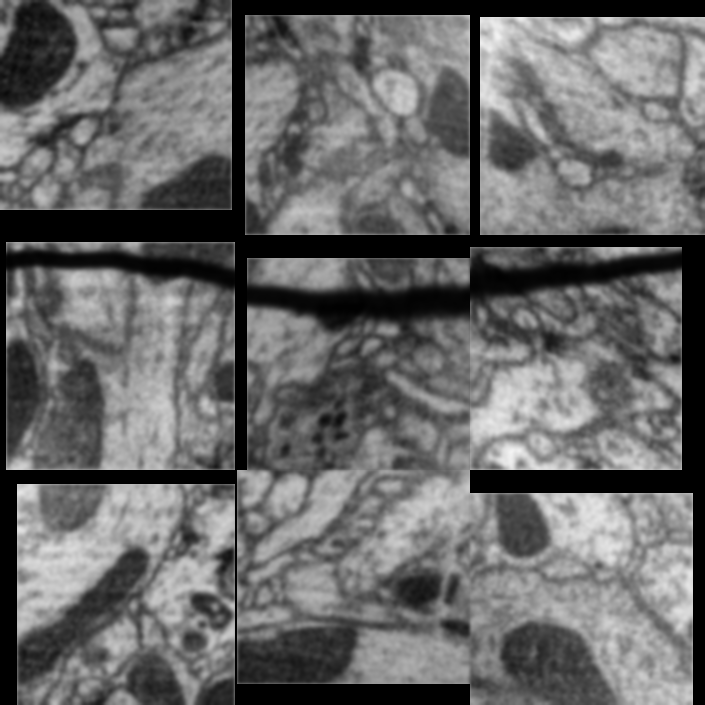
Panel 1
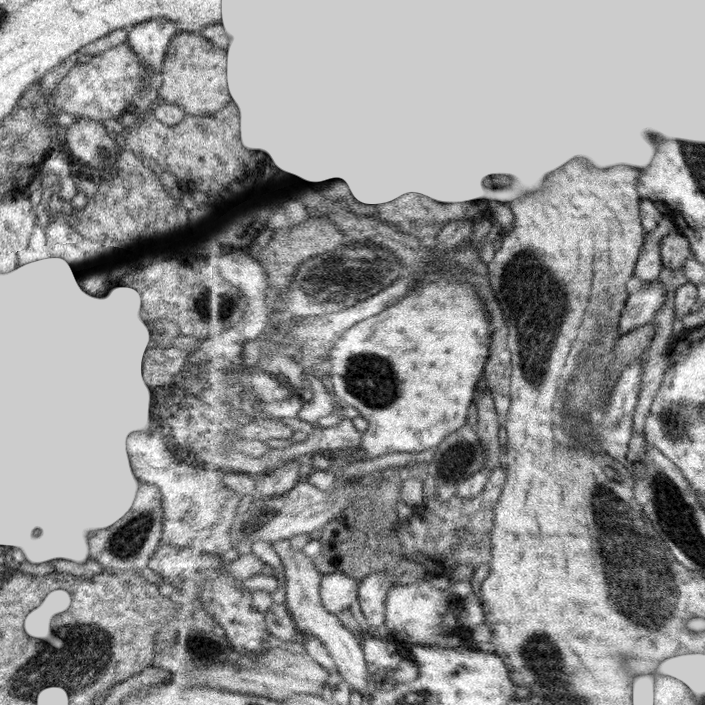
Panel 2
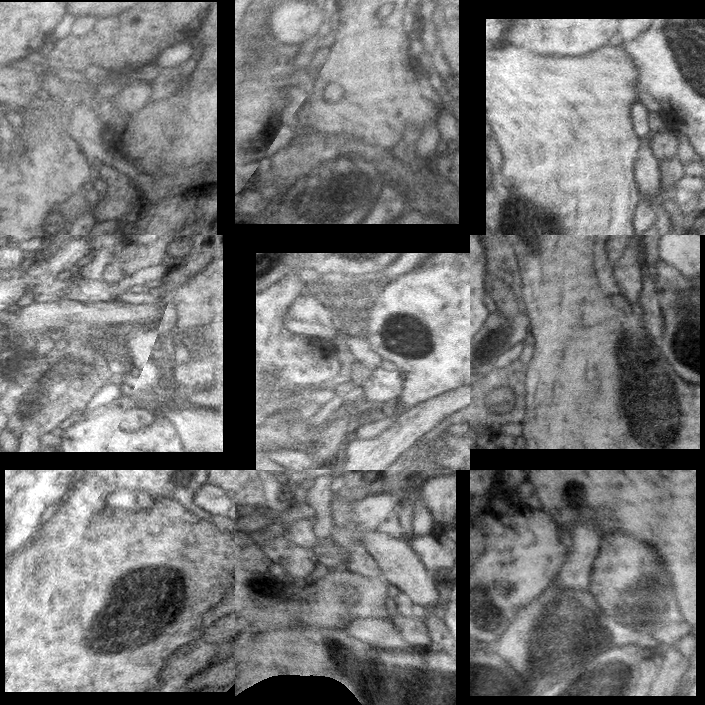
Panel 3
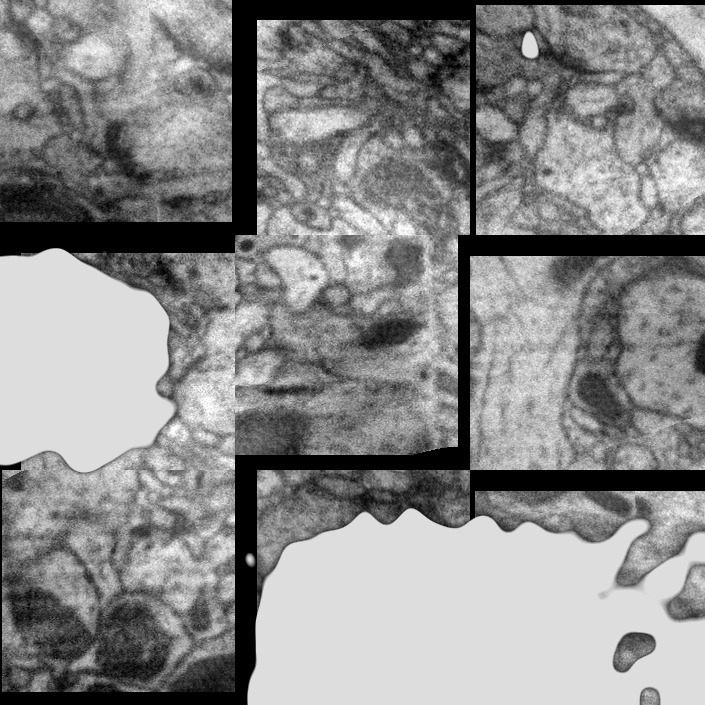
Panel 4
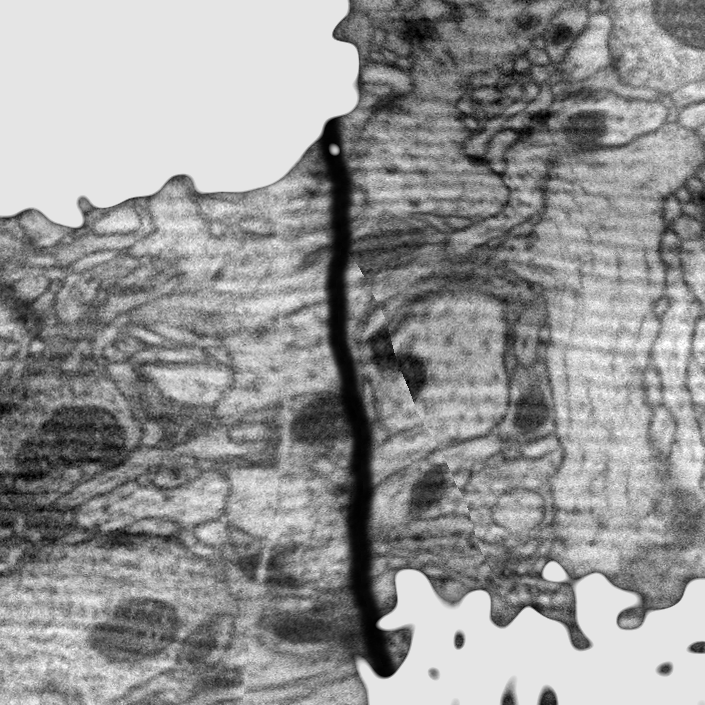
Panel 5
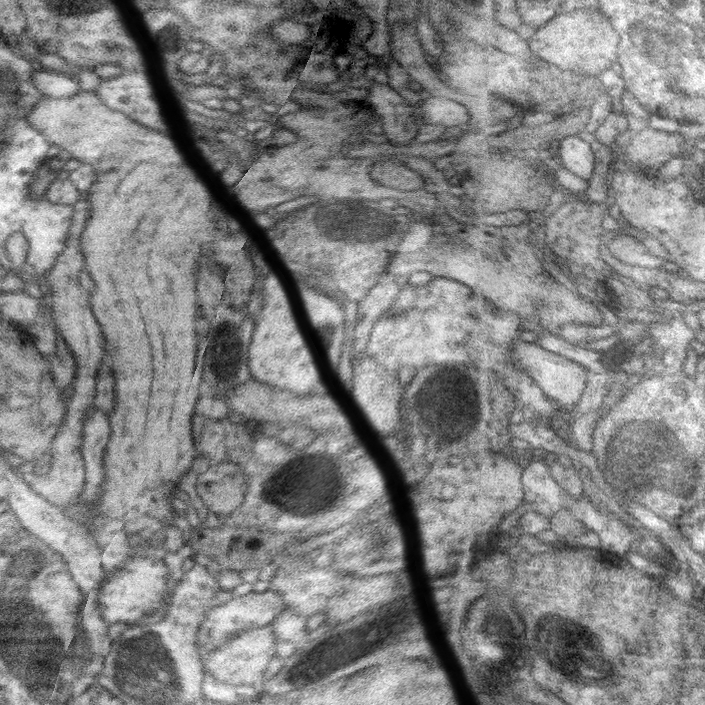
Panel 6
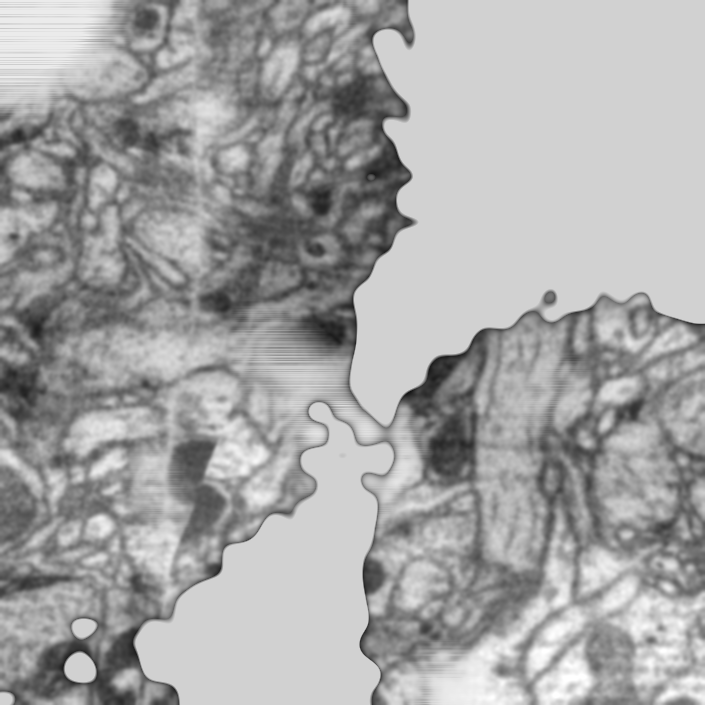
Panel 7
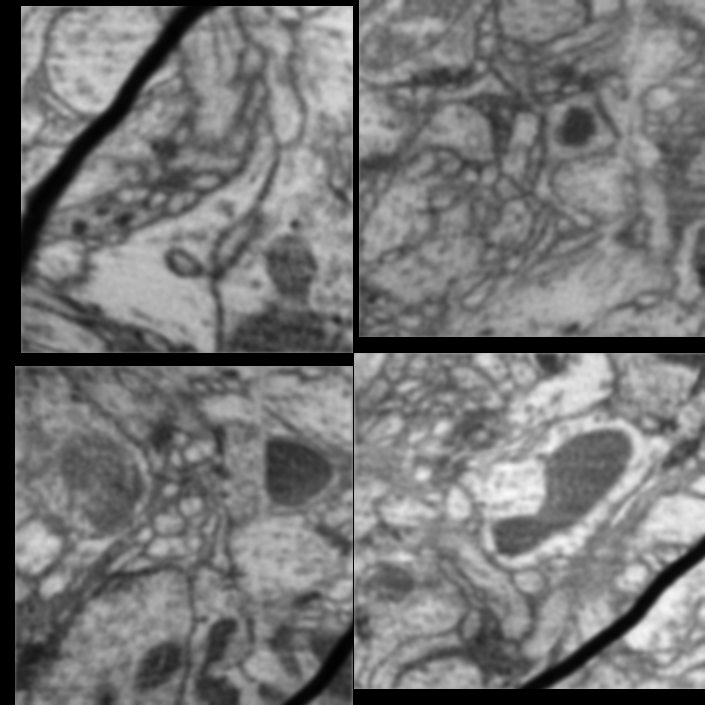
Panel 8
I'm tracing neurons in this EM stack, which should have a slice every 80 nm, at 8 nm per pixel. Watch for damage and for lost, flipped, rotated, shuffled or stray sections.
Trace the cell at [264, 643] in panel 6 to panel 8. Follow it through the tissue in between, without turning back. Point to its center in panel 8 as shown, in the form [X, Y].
[54, 331]

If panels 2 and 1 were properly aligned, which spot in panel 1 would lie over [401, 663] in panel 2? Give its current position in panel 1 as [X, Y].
[229, 574]

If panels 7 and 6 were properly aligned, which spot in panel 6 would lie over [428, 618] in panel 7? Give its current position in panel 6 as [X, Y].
[200, 521]

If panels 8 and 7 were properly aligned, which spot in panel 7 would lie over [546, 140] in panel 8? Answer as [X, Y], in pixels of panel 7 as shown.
[125, 188]

